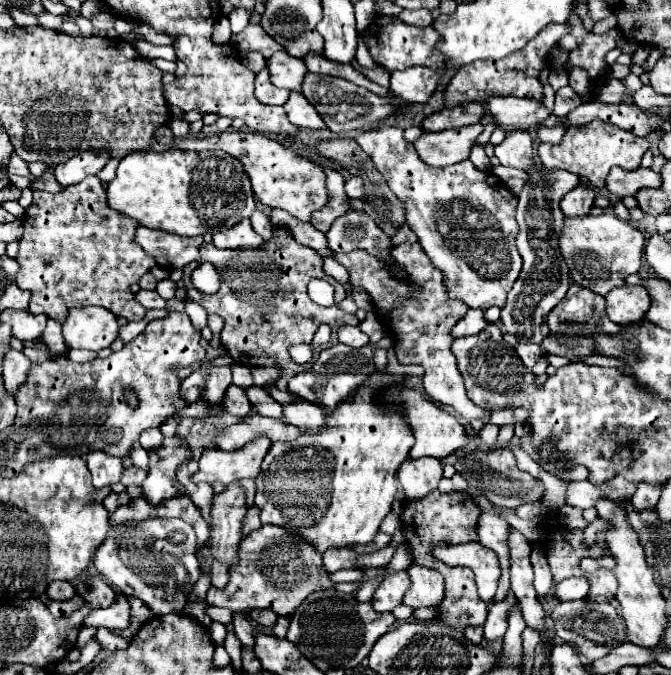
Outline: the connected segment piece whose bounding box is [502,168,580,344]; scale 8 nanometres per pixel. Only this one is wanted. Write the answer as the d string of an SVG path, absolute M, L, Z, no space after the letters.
M538 168L532 172L532 178L526 182L522 192L518 194L516 220L518 220L520 232L516 236L516 246L524 264L522 264L520 278L510 290L506 306L502 308L502 324L506 332L514 334L518 340L542 344L542 340L550 336L546 316L564 298L570 286L568 268L558 246L558 234L564 222L560 200L570 190L574 190L578 182L580 178L576 178L576 174L570 174L566 170Z

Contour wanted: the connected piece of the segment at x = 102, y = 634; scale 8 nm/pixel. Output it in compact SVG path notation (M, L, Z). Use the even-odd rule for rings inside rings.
M98 628L98 632L96 632L96 640L102 644L102 650L108 650L108 652L116 652L116 650L124 650L124 648L128 648L128 642L126 642L124 638L120 638L120 636L108 632L106 628L104 628L104 630Z

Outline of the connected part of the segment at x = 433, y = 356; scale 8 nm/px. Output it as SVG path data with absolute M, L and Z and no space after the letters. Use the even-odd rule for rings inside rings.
M418 242L416 244L400 244L400 246L394 246L392 248L392 256L394 256L396 264L402 266L408 272L408 280L394 278L392 272L388 270L388 266L384 266L380 260L368 256L364 250L352 250L348 254L336 254L336 260L342 266L346 266L346 270L350 274L352 286L354 288L360 286L360 288L364 288L370 294L376 310L388 310L388 328L392 330L392 336L394 336L394 348L396 348L396 354L398 354L398 362L400 364L422 364L424 366L424 370L426 370L426 374L424 374L426 394L434 402L440 402L442 406L452 406L460 416L464 416L468 420L478 418L484 424L488 424L490 422L490 410L476 408L474 402L466 396L462 374L458 372L454 354L450 350L450 346L452 346L450 330L468 312L468 306L464 306L464 302L460 302L460 300L450 300L450 296L446 292L446 286L444 286L444 280L442 280L442 272L430 262L430 258L424 254L424 250L422 250L422 246Z

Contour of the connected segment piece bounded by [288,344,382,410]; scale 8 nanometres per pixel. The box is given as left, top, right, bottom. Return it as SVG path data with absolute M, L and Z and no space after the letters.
M334 344L334 346L320 352L318 360L314 362L314 366L308 372L294 376L288 384L288 390L292 394L300 394L304 400L308 400L312 404L334 410L346 396L350 396L366 378L370 378L376 372L372 358L374 358L374 350L380 346L382 344L376 344L376 346L368 344L360 350L354 350L350 346L344 346L344 344Z

